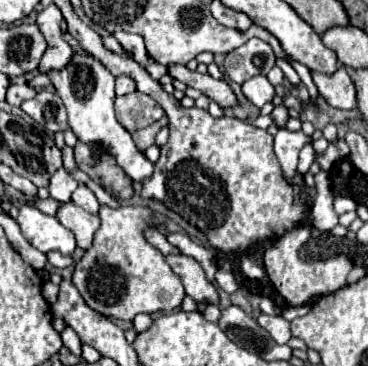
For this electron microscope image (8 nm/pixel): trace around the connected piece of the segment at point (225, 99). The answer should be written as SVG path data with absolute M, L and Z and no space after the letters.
M166 65L168 75L172 79L178 79L182 83L186 83L188 87L194 87L198 91L202 91L204 95L208 95L212 101L216 101L220 107L232 107L236 105L236 95L232 93L232 89L220 79L212 79L210 75L202 75L198 71L190 71L186 65Z

